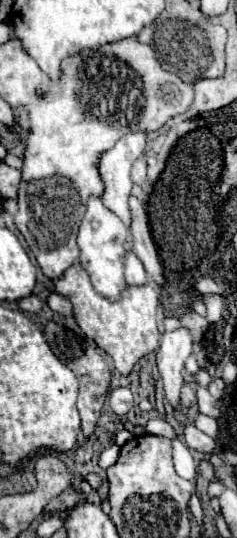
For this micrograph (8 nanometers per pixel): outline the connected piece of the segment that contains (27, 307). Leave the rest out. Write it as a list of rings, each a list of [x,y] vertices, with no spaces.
[[[32,294],[32,296],[28,296],[28,298],[22,298],[20,302],[18,302],[18,306],[24,310],[24,312],[40,312],[42,308],[44,308],[44,300],[40,300],[36,294]]]

